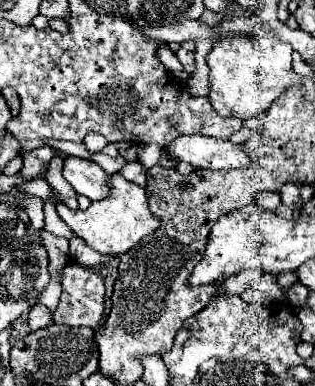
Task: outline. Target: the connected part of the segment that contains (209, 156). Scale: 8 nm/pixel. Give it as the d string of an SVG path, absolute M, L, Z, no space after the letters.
M179 136L167 146L179 160L193 164L195 168L207 170L229 170L229 168L249 168L251 156L241 144L233 144L223 138L211 136Z

